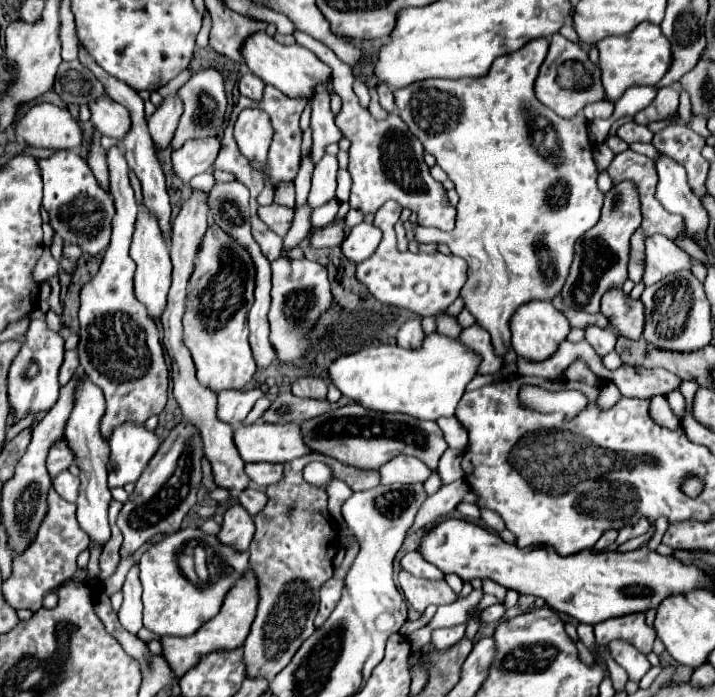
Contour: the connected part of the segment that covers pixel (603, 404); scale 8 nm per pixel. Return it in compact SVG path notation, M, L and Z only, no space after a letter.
M607 381L602 387L599 398L597 400L597 405L603 409L607 410L614 406L622 397L617 386L611 382Z

